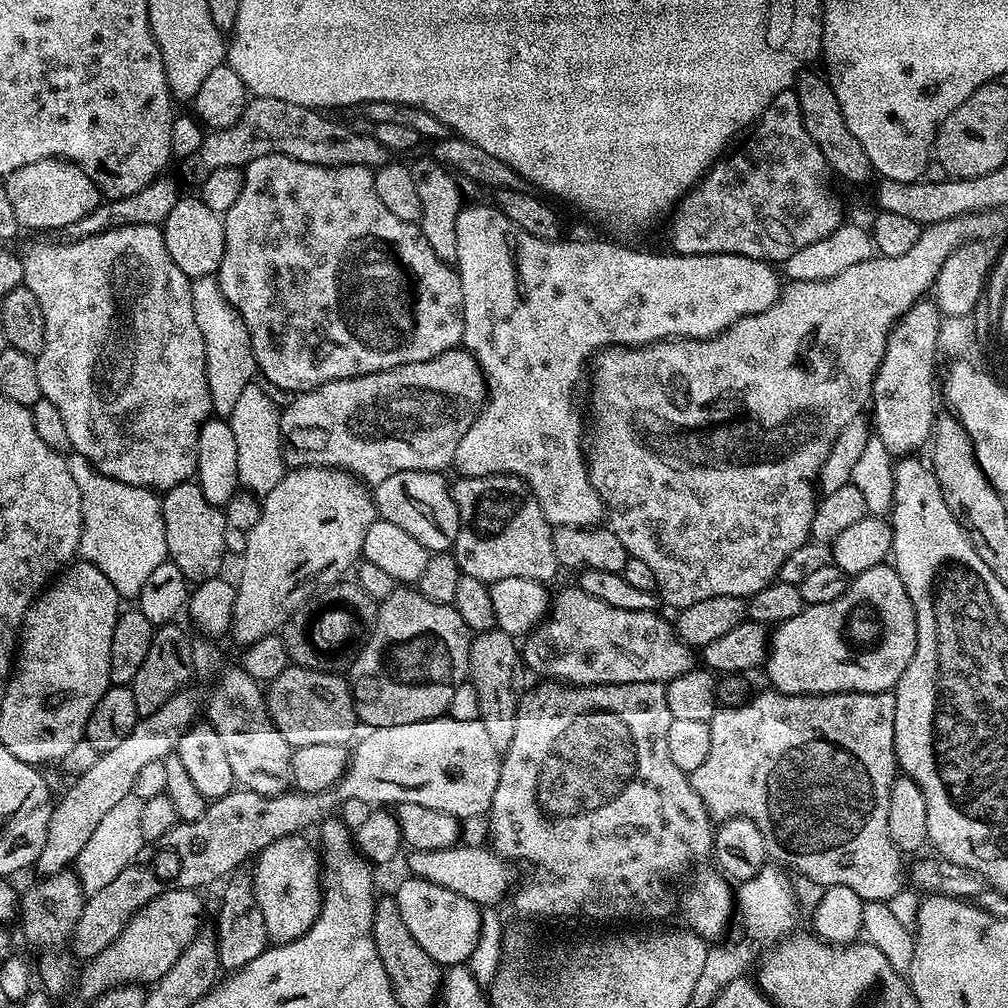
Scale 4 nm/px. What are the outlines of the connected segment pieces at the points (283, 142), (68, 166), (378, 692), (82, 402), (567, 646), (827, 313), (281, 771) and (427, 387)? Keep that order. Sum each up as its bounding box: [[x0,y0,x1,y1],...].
[[182,96,389,186],[2,160,102,232],[346,586,469,729],[22,224,213,494],[522,586,694,686],[587,211,1000,610],[206,667,293,796],[280,347,488,486]]

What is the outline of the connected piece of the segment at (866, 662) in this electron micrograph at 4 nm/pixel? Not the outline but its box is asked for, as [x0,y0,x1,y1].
[766,562,916,696]

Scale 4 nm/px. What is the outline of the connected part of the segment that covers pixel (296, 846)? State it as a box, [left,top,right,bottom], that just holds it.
[250,834,322,944]

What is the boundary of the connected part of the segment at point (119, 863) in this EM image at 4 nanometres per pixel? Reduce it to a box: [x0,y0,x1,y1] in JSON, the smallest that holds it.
[74,795,146,894]

